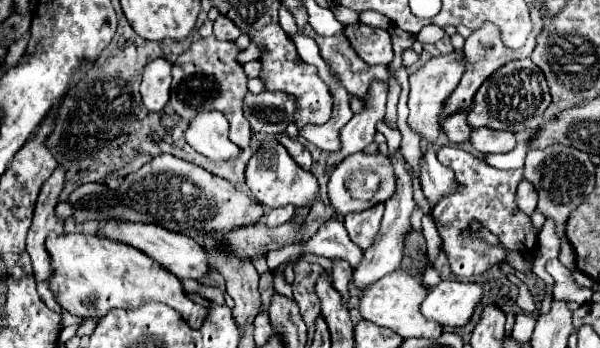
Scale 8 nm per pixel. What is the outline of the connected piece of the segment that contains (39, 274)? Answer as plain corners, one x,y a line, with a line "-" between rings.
58,167
58,169
50,175
50,179
42,185
42,189
40,189
40,195
38,195
38,201
36,201
36,209
34,209
32,227
30,227
28,239
26,239
26,247
28,247
28,253
30,253
30,257
32,257
32,265
34,265
34,279
36,279
38,295
42,297
42,301
46,303
46,307
50,307
50,309
52,309
54,313
58,313
58,315
62,315
62,307
60,307
60,303
58,303
58,299
56,299
56,295
52,293
50,283
48,283
50,275
54,275
54,269
52,269
52,265
50,265
50,253
46,251
46,237
48,237
50,233
56,233
56,235
64,233
62,221
54,215
54,207
56,207
56,201
58,201
60,191
62,191
62,185
64,185
64,169

